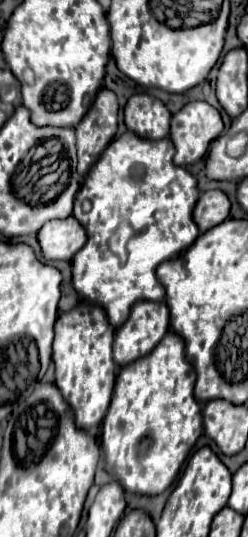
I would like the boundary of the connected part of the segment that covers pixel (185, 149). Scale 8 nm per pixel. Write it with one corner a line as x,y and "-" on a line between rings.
192,101
184,105
176,115
172,115
170,139
176,147
174,163
192,165
198,163
212,139
216,139
224,129
218,109
206,101

